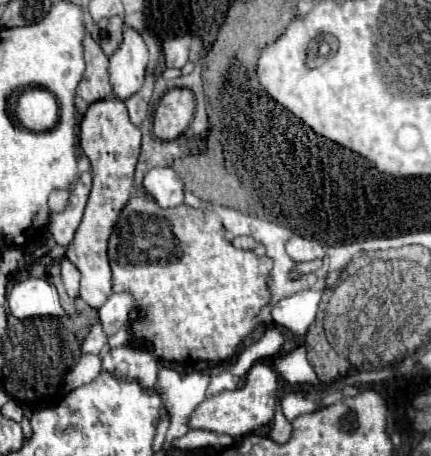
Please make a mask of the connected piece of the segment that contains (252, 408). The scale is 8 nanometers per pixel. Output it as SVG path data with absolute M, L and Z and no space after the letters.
M258 362L250 368L246 376L246 384L238 390L224 390L220 394L214 394L194 410L190 416L190 428L192 430L210 430L214 434L228 434L232 438L244 436L254 432L256 428L268 424L274 416L274 406L280 400L280 384L276 372L264 364Z

